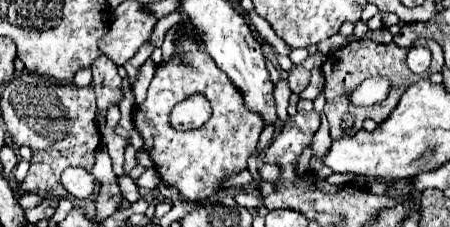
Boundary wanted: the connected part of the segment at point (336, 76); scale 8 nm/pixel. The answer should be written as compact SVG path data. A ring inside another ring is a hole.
M353 40L349 42L345 48L337 50L335 56L329 54L321 66L323 70L323 76L325 76L325 98L327 98L327 106L325 106L325 116L327 116L327 122L329 122L329 128L331 128L331 138L341 138L343 136L343 128L341 128L341 122L343 122L343 114L345 112L353 112L355 116L355 124L353 126L359 126L361 130L361 124L363 124L363 118L373 118L377 124L387 118L391 114L391 110L397 106L401 94L409 88L409 84L415 84L421 76L413 74L409 68L407 68L407 48L401 48L397 44L379 44L375 40ZM373 74L381 74L381 76L387 76L391 80L391 94L387 96L385 102L373 106L373 108L353 108L345 102L345 92L349 92L351 88L355 88L357 84L361 84L365 78L373 76Z

